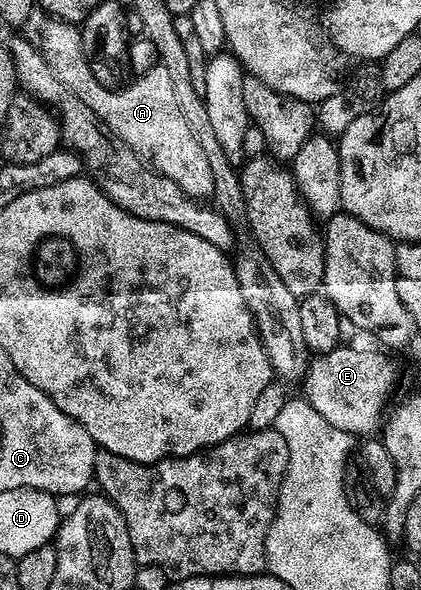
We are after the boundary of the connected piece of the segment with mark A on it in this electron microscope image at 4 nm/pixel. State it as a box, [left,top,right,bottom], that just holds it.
[37,19,213,199]

